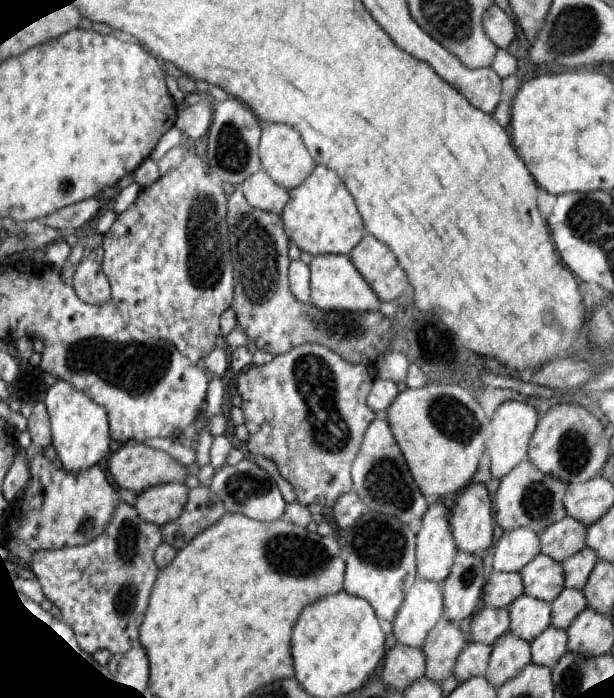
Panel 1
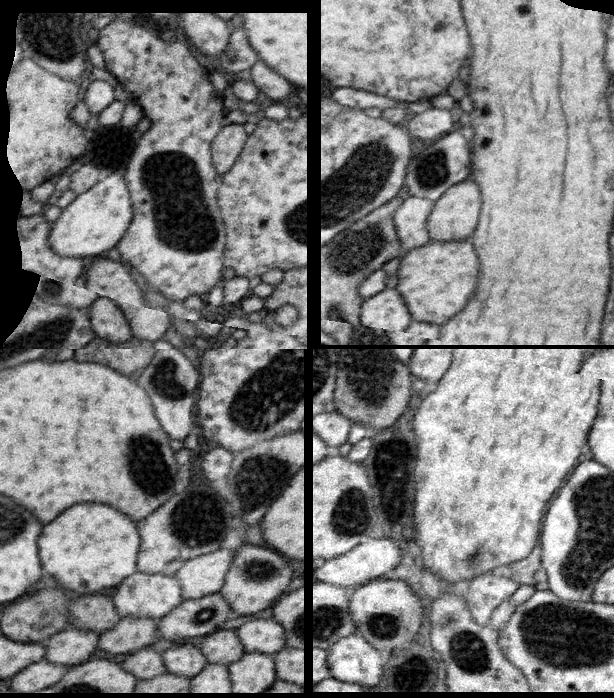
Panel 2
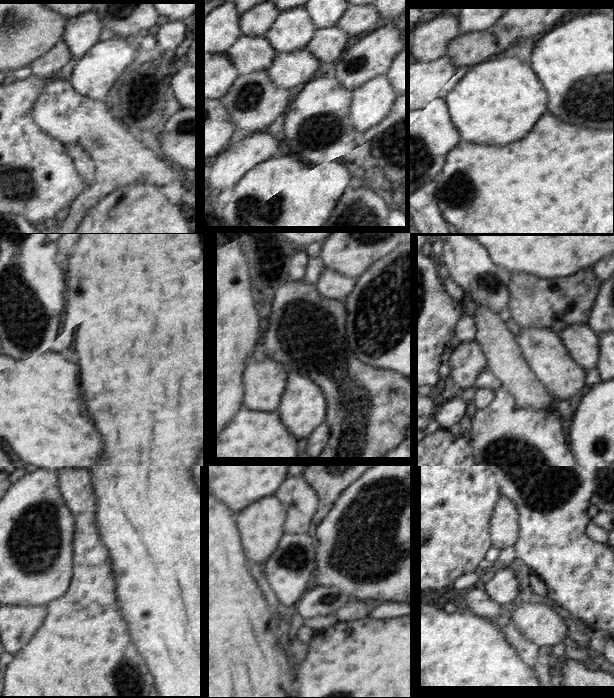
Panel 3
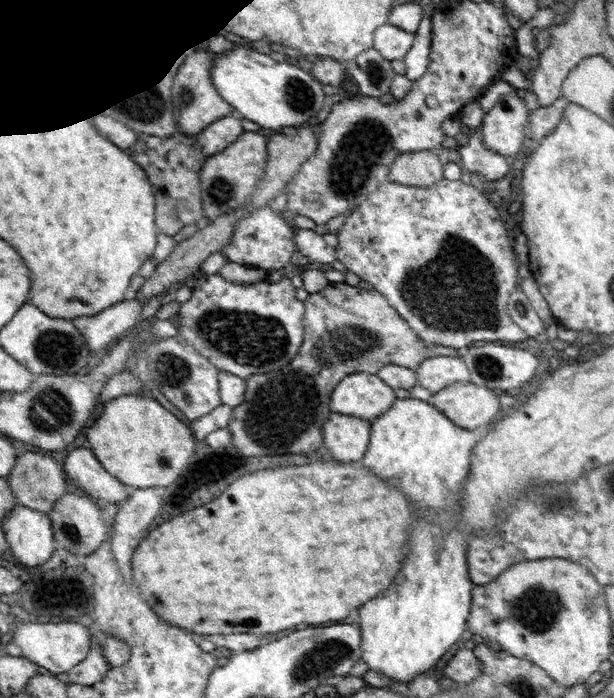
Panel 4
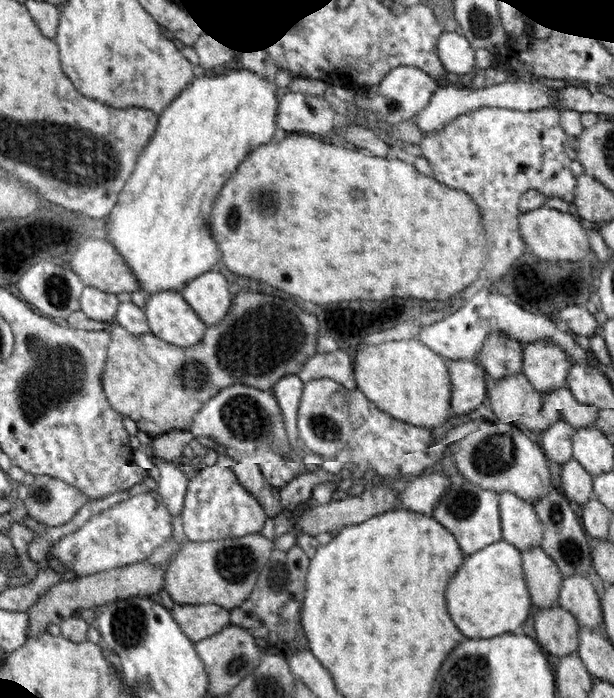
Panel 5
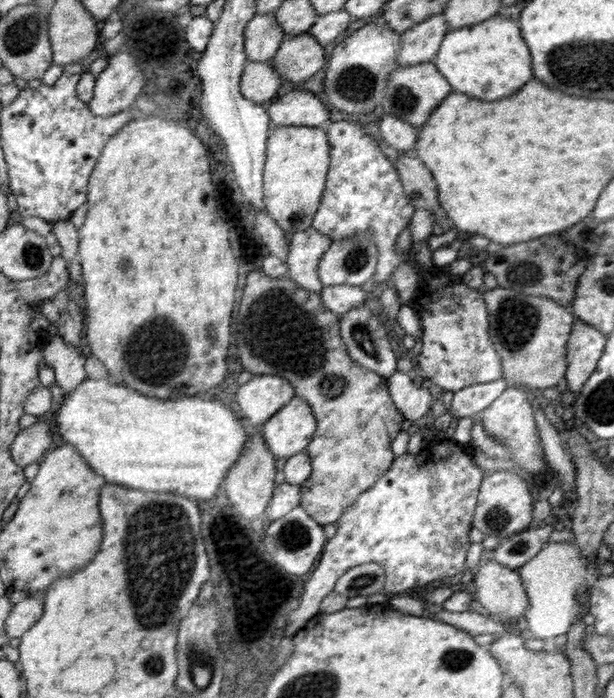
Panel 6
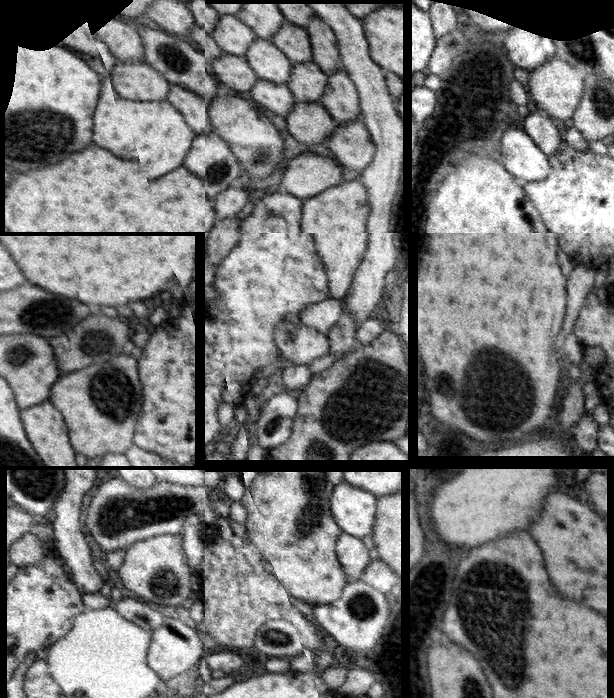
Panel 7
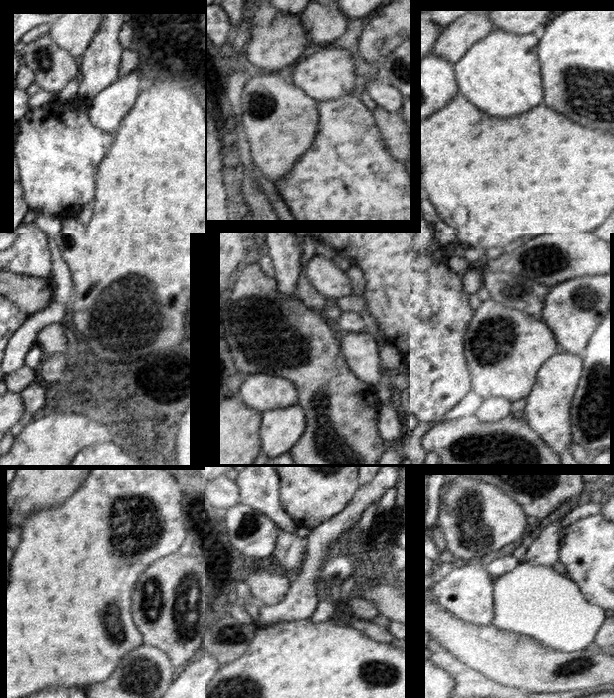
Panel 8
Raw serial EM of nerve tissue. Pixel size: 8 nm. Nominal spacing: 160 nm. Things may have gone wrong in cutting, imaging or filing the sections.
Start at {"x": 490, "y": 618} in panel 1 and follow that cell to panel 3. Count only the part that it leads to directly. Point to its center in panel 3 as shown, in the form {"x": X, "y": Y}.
{"x": 357, "y": 19}

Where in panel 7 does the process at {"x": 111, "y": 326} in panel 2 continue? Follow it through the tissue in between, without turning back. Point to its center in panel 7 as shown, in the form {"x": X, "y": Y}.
{"x": 45, "y": 428}

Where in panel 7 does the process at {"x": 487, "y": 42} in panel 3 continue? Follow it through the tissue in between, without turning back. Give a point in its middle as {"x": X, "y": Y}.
{"x": 82, "y": 34}

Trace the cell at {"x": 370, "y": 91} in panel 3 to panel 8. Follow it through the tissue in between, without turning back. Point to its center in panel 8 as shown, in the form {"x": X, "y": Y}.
{"x": 455, "y": 40}

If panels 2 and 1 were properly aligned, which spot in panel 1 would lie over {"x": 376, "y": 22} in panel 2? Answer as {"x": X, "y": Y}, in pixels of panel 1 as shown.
{"x": 82, "y": 115}

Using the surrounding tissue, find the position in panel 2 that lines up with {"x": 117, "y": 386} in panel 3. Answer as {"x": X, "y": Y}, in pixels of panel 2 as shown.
{"x": 553, "y": 402}

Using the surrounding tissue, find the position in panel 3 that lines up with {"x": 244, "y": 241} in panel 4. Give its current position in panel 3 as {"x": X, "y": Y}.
{"x": 477, "y": 350}

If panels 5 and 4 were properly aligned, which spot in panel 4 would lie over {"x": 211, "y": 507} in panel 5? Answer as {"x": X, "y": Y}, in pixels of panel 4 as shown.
{"x": 268, "y": 236}

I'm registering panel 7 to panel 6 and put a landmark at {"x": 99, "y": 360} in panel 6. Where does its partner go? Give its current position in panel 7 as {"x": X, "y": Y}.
{"x": 555, "y": 405}

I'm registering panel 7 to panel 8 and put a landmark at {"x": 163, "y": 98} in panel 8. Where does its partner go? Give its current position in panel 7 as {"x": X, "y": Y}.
{"x": 483, "y": 159}

